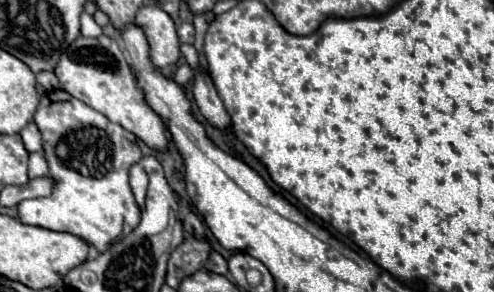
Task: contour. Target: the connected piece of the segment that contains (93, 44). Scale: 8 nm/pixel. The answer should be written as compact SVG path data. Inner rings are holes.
M100 35L96 39L78 37L76 43L72 43L60 57L60 63L56 67L56 77L60 81L60 89L68 91L72 97L80 99L88 107L100 111L104 117L108 117L112 123L118 123L126 131L134 133L138 139L142 139L148 147L156 151L168 149L168 137L166 137L166 125L158 113L146 103L146 93L142 87L138 87L138 79L122 51L122 47L106 37Z

